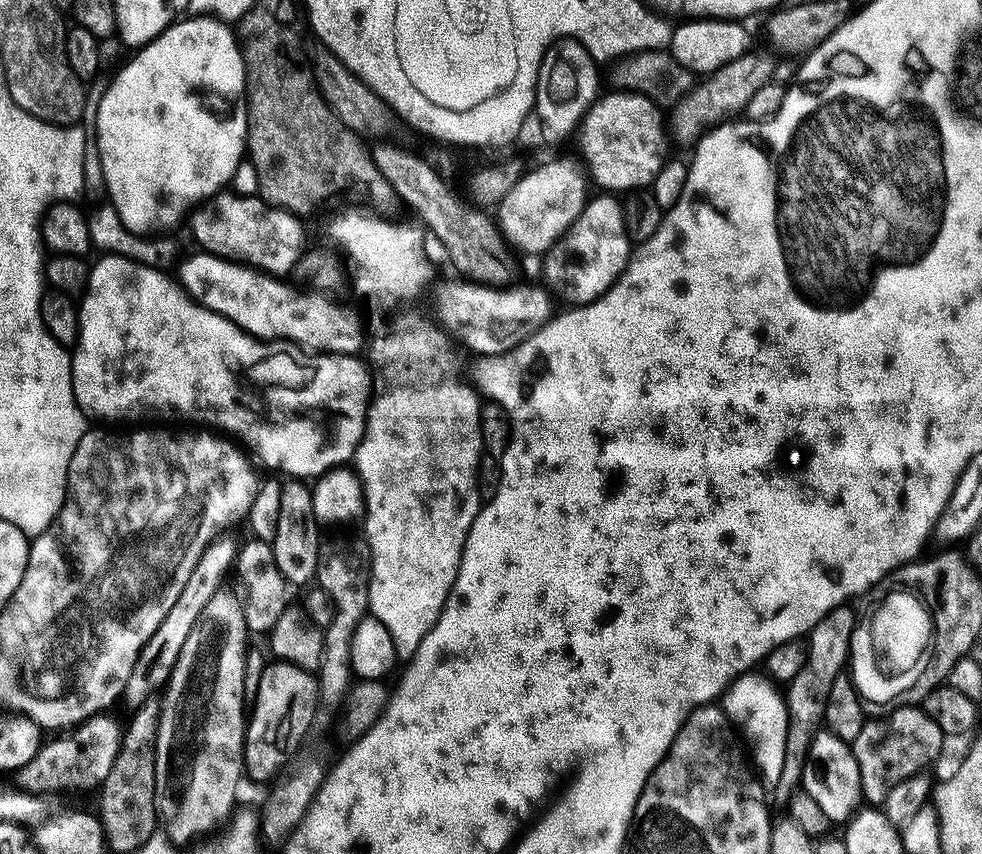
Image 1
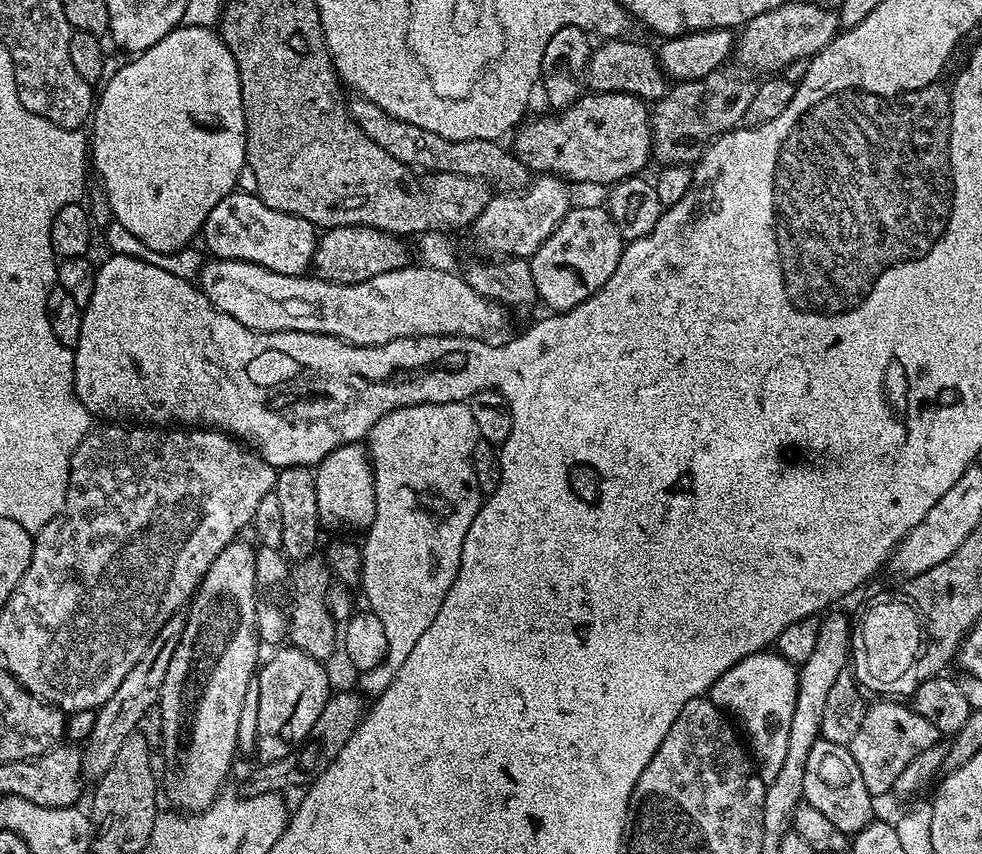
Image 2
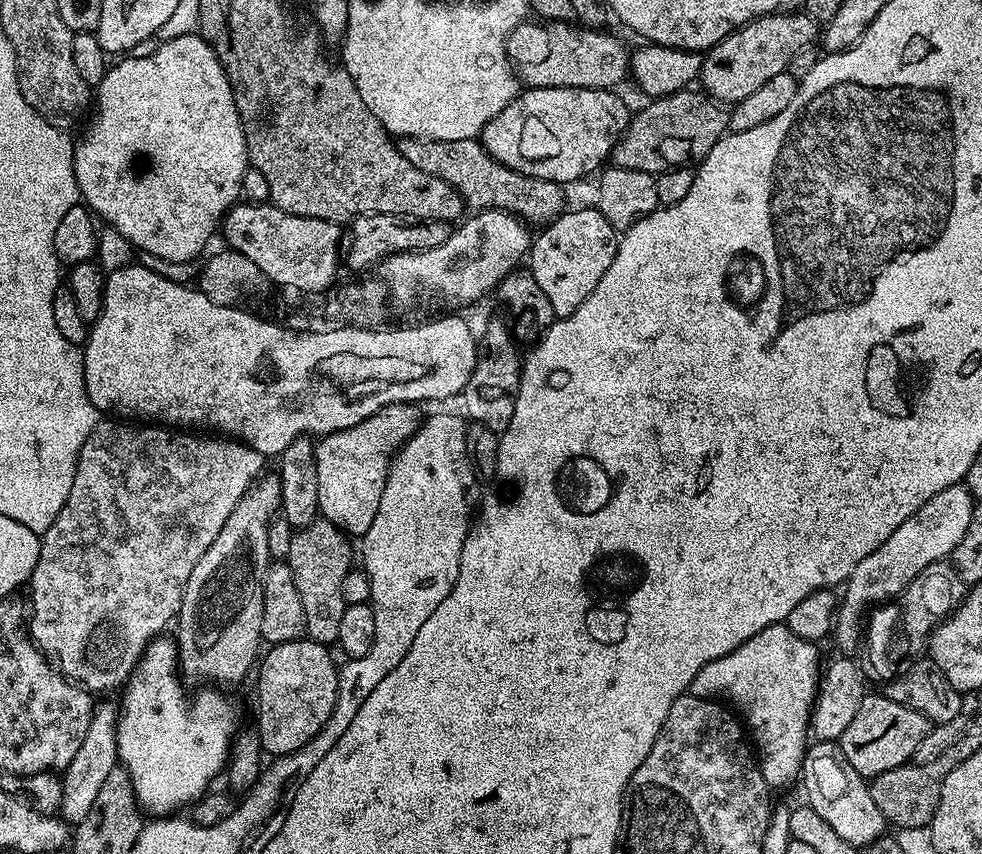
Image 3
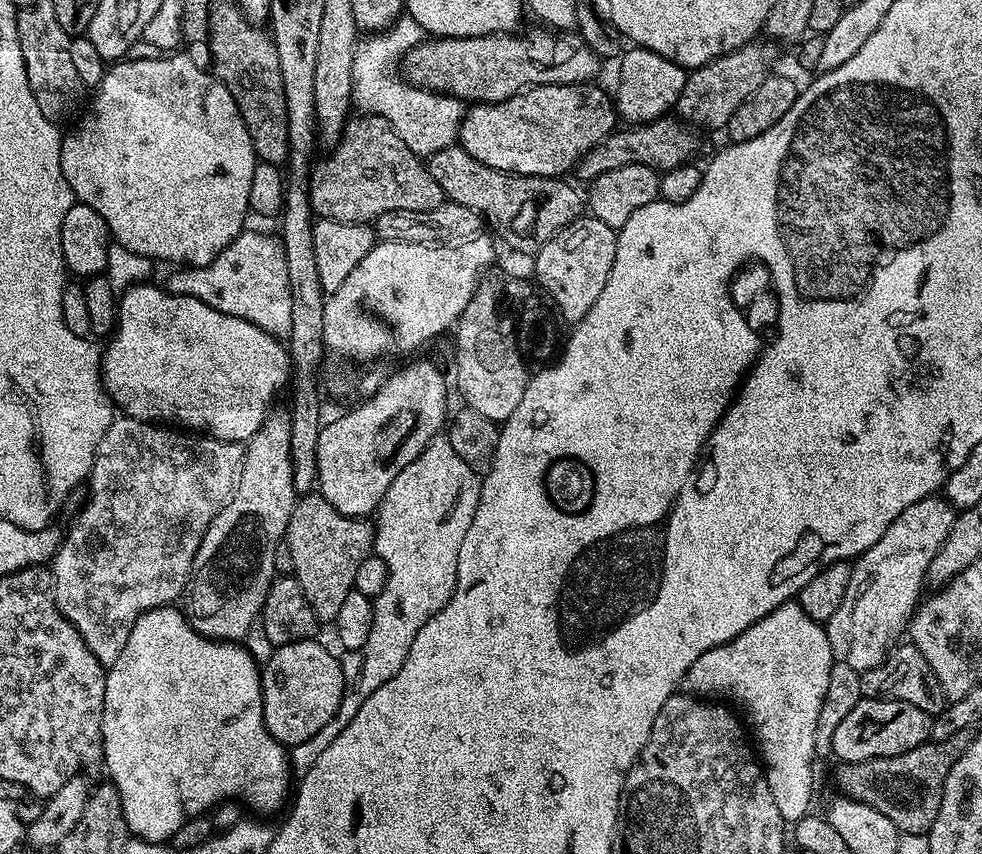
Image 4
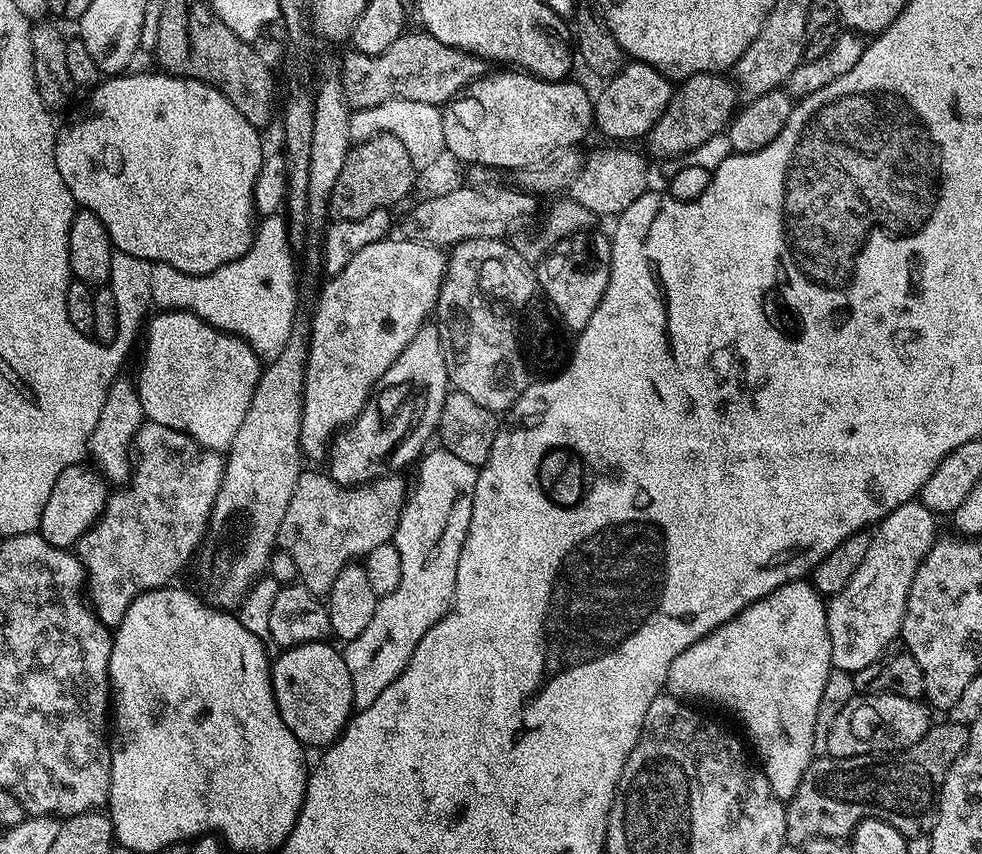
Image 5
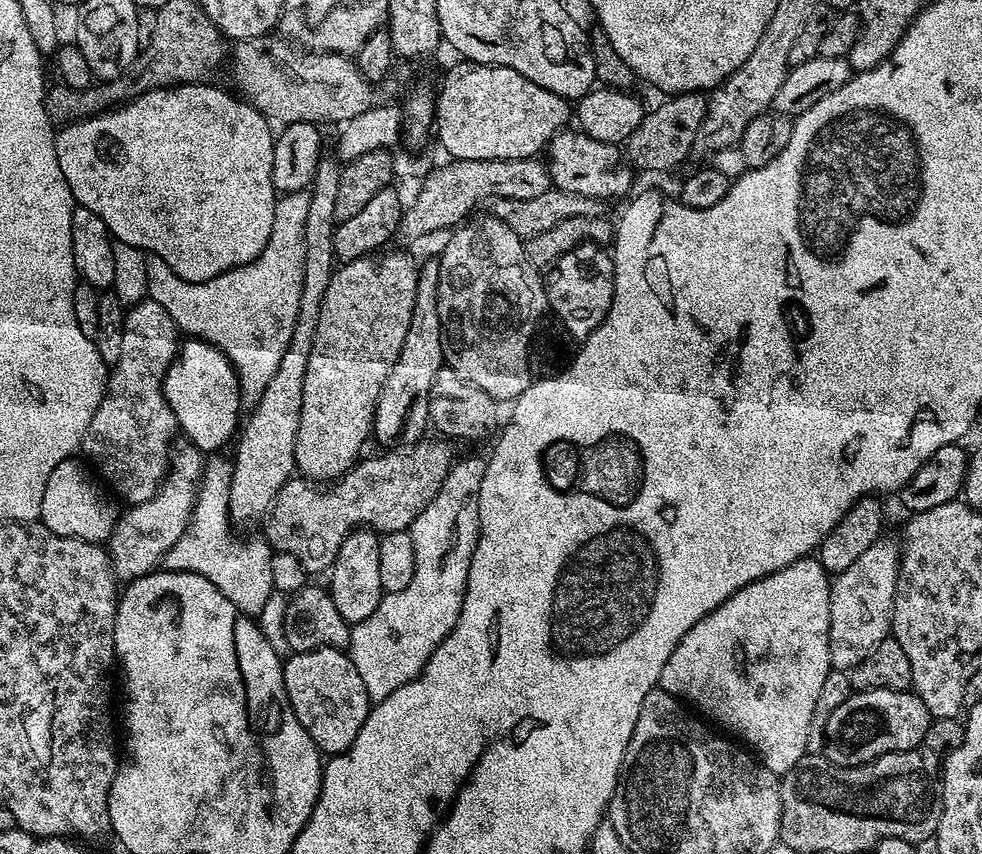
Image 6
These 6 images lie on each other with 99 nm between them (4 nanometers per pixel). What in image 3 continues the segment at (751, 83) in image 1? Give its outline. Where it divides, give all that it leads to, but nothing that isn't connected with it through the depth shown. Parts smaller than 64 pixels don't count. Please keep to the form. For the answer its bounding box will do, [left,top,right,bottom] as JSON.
[611,90,729,174]

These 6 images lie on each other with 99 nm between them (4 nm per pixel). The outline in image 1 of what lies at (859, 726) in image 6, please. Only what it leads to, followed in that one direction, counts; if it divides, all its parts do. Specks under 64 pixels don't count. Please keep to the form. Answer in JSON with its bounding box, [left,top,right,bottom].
[851,706,946,805]

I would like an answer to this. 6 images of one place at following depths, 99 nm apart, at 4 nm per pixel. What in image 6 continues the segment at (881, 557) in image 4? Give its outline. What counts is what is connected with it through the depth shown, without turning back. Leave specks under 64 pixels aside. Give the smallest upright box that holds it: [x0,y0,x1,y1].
[830,538,900,670]

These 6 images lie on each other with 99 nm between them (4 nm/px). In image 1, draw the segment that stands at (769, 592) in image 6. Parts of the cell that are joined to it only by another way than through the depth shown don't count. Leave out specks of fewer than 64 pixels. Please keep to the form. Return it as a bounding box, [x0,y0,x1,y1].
[722,670,788,790]

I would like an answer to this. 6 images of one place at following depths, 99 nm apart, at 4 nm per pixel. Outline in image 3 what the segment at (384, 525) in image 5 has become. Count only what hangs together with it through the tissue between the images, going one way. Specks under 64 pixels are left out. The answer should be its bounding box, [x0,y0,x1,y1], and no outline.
[286,518,354,646]

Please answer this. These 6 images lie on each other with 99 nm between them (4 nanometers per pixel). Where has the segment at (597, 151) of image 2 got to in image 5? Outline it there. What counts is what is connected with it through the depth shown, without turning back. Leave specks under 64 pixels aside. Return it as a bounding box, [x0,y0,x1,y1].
[442,70,594,170]

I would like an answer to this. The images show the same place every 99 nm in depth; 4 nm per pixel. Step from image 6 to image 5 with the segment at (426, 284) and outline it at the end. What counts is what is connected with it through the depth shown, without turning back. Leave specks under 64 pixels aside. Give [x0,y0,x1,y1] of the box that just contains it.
[328,323,450,487]

